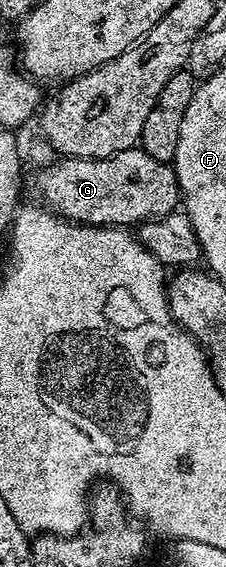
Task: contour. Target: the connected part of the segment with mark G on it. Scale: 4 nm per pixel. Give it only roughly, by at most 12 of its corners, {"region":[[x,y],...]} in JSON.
{"region":[[139,147],[65,156],[32,193],[66,221],[136,227],[177,212],[175,168]]}

